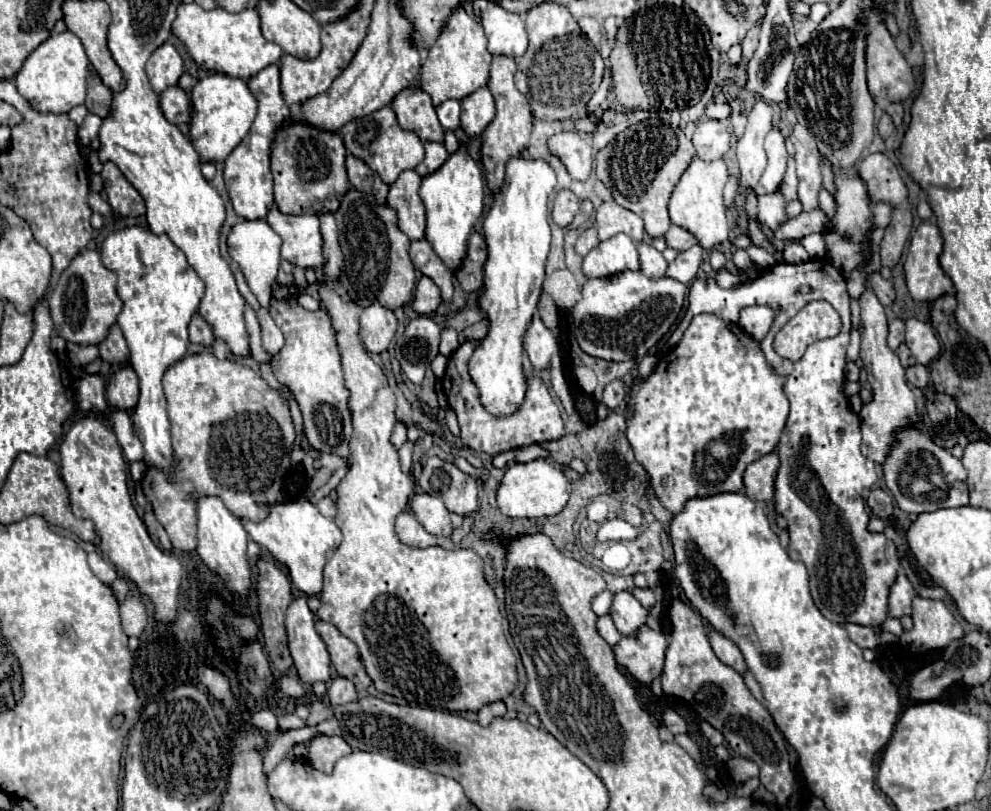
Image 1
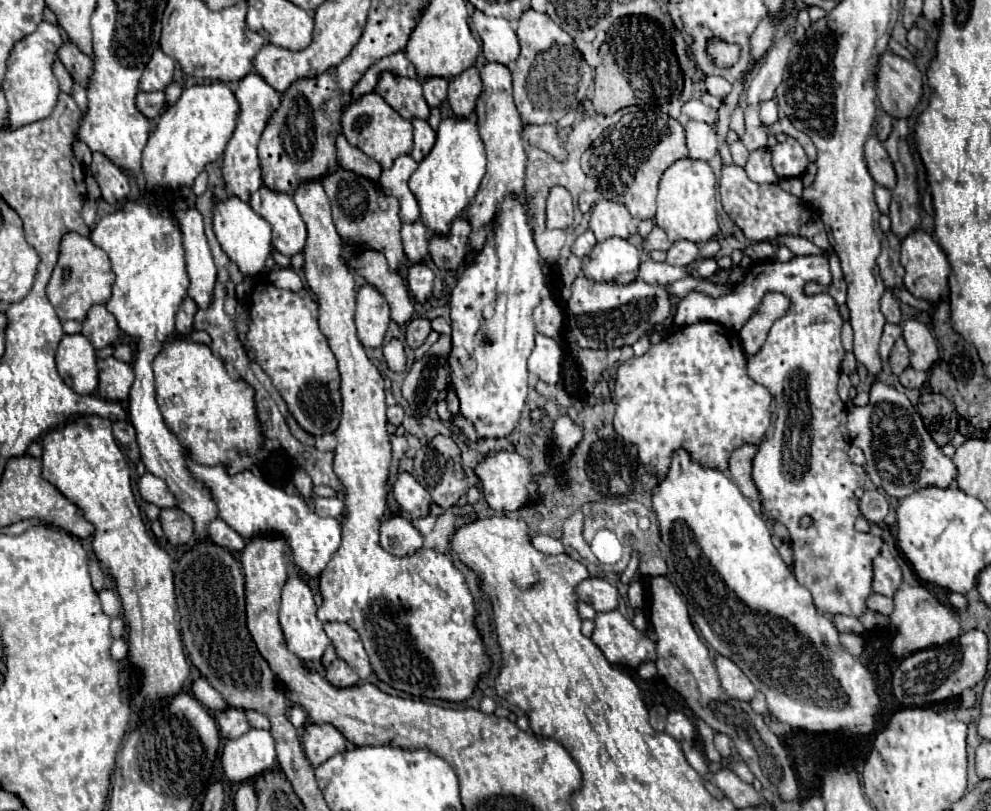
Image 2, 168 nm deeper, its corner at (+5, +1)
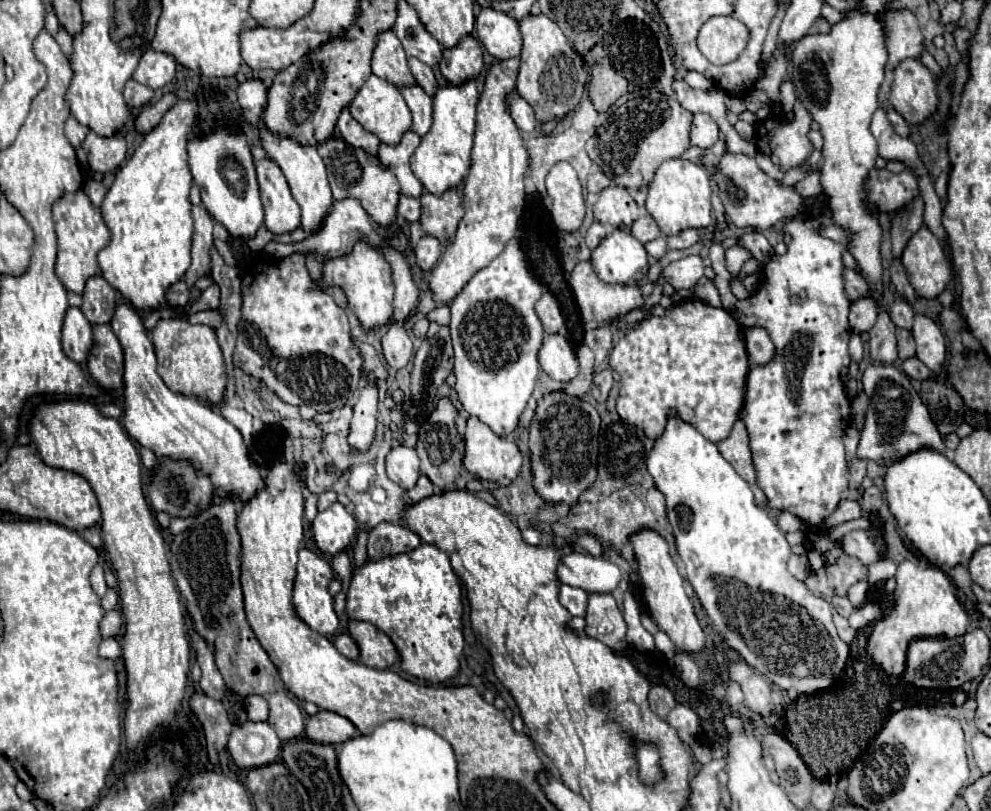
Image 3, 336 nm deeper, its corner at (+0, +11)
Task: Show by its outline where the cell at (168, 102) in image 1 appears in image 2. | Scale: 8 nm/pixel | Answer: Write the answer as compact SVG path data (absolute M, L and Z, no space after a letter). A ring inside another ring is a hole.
M140 92L136 96L136 106L150 120L156 120L168 108L164 100L164 92Z

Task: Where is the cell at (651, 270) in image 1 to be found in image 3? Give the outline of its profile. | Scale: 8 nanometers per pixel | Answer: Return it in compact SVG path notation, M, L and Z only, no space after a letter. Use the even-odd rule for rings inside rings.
M685 256L677 262L671 262L663 270L663 276L675 290L683 290L683 288L691 288L703 276L703 268L705 266L701 256Z

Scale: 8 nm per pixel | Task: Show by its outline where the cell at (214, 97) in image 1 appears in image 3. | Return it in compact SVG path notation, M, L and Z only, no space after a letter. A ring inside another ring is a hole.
M177 102L119 168L101 212L111 230L111 242L97 254L103 278L135 308L159 308L165 292L191 264L193 218L189 190L193 184L187 164L187 138L197 124L197 102Z

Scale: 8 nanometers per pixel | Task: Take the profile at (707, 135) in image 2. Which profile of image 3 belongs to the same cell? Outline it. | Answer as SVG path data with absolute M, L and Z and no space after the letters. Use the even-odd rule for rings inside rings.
M695 114L691 126L691 144L699 148L711 148L719 138L719 126L709 114Z

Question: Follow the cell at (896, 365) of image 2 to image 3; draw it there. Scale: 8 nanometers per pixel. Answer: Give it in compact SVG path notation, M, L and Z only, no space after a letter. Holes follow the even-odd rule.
M897 328L897 330L895 330L895 336L897 336L899 358L901 358L901 360L907 360L907 358L915 356L915 342L913 342L911 332L909 332L909 330L901 330L901 328Z

